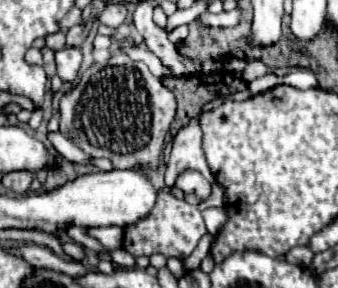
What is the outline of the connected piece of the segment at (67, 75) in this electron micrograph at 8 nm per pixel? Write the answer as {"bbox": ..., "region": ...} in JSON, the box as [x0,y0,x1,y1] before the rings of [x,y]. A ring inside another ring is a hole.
{"bbox":[55,45,83,83],"region":[[[67,45],[63,51],[55,53],[55,61],[57,61],[57,75],[61,77],[63,83],[69,83],[77,77],[83,57],[81,57],[79,49]]]}

